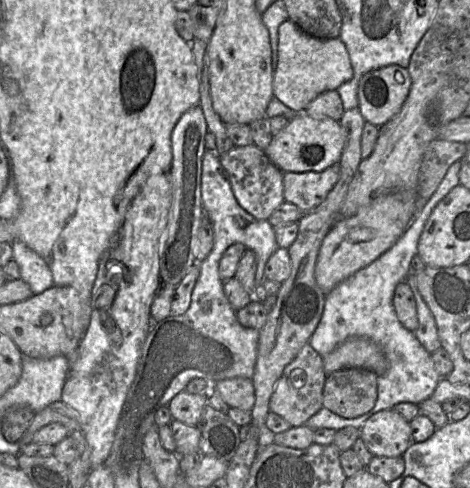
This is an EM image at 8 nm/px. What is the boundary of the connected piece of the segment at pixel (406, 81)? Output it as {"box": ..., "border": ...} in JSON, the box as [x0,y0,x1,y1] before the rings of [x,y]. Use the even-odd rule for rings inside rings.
{"box":[358,64,411,127],"border":[[[390,64],[365,73],[358,84],[358,109],[366,122],[381,127],[400,110],[411,86],[407,68]]]}

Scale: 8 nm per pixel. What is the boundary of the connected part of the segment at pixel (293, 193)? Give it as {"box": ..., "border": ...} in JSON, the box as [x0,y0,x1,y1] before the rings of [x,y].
{"box":[284,164,339,214],"border":[[[339,164],[320,172],[284,172],[284,201],[297,206],[304,214],[319,206],[339,179]]]}

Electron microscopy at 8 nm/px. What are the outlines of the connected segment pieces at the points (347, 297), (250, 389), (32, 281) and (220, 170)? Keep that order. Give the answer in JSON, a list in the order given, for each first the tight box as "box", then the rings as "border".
[{"box":[308,196,441,417],"border":[[[417,196],[417,213],[400,238],[376,260],[326,294],[322,317],[308,341],[322,357],[353,337],[367,338],[383,350],[389,362],[389,370],[385,375],[378,376],[375,406],[360,417],[393,409],[399,403],[419,405],[432,396],[441,380],[431,354],[421,345],[414,333],[400,323],[392,303],[396,286],[405,281],[410,273],[410,262],[417,254],[419,237],[433,209],[421,204]]]},{"box":[213,378,255,412],"border":[[[231,378],[213,384],[217,392],[229,407],[251,412],[255,404],[255,390],[252,379]]]},{"box":[12,240,54,295],"border":[[[20,240],[12,243],[13,259],[20,271],[20,279],[28,284],[32,295],[37,295],[54,285],[46,261]]]},{"box":[201,150,254,223],"border":[[[206,150],[202,159],[201,171],[201,198],[203,208],[208,214],[218,213],[218,209],[223,209],[223,214],[239,217],[246,223],[252,223],[254,217],[245,211],[237,202],[231,187],[231,183],[226,170],[220,163],[219,155],[216,151]]]}]

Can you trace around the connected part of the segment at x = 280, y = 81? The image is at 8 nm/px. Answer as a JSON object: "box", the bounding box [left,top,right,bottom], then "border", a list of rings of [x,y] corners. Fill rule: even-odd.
{"box":[273,21,352,113],"border":[[[284,21],[278,29],[278,61],[273,73],[273,98],[297,113],[303,111],[318,95],[350,80],[352,67],[349,55],[339,37],[317,39],[300,30],[292,21]]]}

